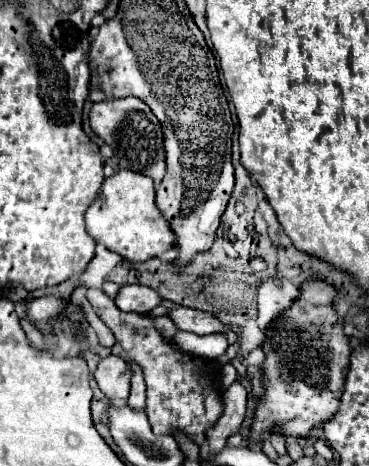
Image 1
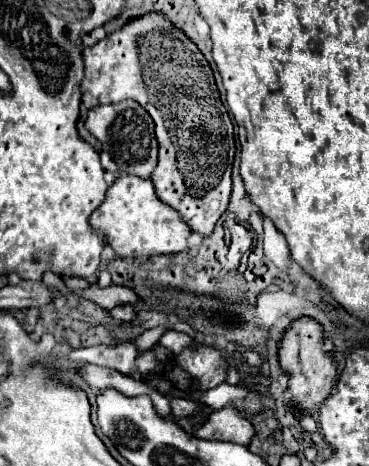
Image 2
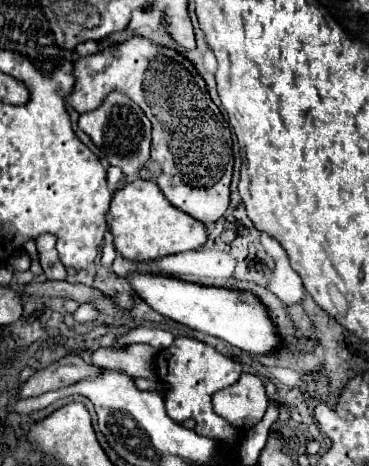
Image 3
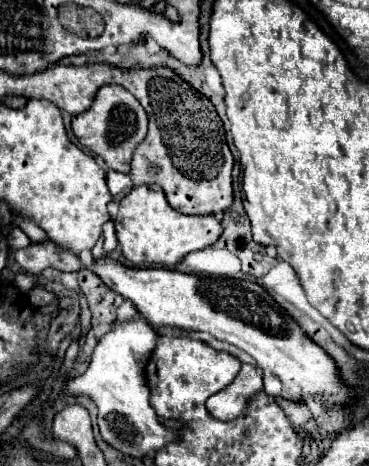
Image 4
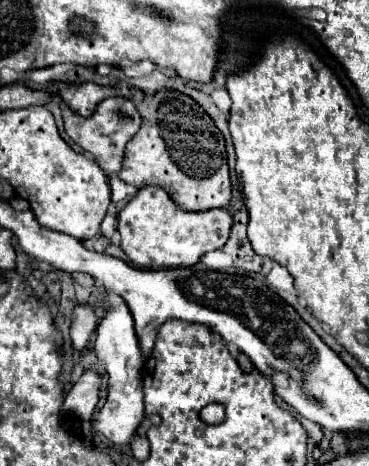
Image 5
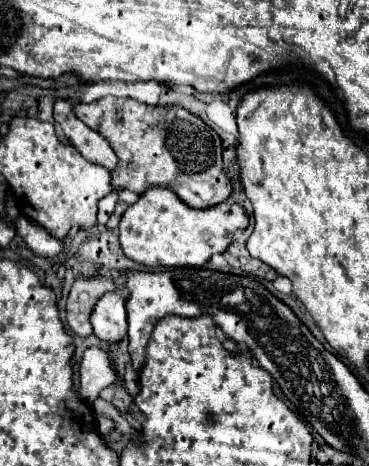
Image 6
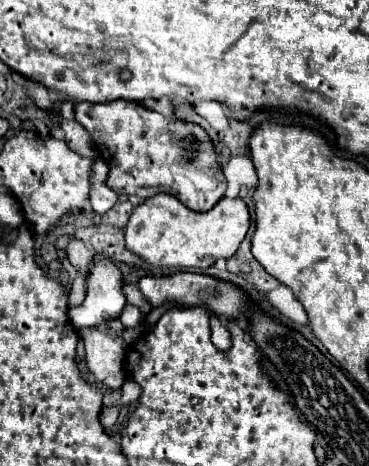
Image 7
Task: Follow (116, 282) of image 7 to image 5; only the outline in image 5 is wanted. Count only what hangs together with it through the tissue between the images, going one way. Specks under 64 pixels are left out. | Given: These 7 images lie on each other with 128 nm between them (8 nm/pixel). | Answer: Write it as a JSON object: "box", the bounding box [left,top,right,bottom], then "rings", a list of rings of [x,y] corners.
{"box":[92,304,144,444],"rings":[[[126,304],[104,312],[96,330],[96,356],[108,372],[108,400],[98,414],[92,416],[92,430],[106,436],[114,444],[128,444],[144,420],[144,392],[142,392],[142,352],[134,332],[134,320]]]}

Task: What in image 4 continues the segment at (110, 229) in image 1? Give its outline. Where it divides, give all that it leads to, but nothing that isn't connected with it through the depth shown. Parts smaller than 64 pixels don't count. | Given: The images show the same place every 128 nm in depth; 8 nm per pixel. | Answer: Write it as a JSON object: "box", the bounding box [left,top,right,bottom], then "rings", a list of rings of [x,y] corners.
{"box":[116,186,222,268],"rings":[[[136,186],[120,202],[116,216],[116,236],[122,254],[134,266],[166,266],[172,268],[188,252],[212,246],[222,232],[222,224],[214,214],[188,216],[170,208],[164,190],[160,186]]]}

